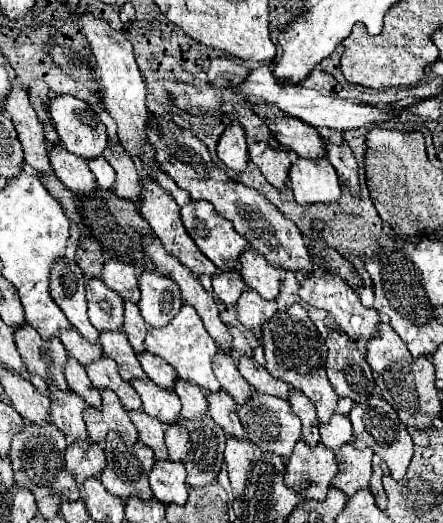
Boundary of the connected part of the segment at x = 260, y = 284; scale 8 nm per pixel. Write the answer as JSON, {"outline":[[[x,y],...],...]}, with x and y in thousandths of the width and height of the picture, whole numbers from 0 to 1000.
{"outline":[[[562,474],[549,482],[549,489],[540,493],[540,520],[553,535],[553,543],[567,551],[567,554],[580,554],[580,562],[589,570],[603,570],[603,574],[621,574],[630,566],[630,554],[634,554],[634,512],[625,509],[612,509],[580,478]]]}

